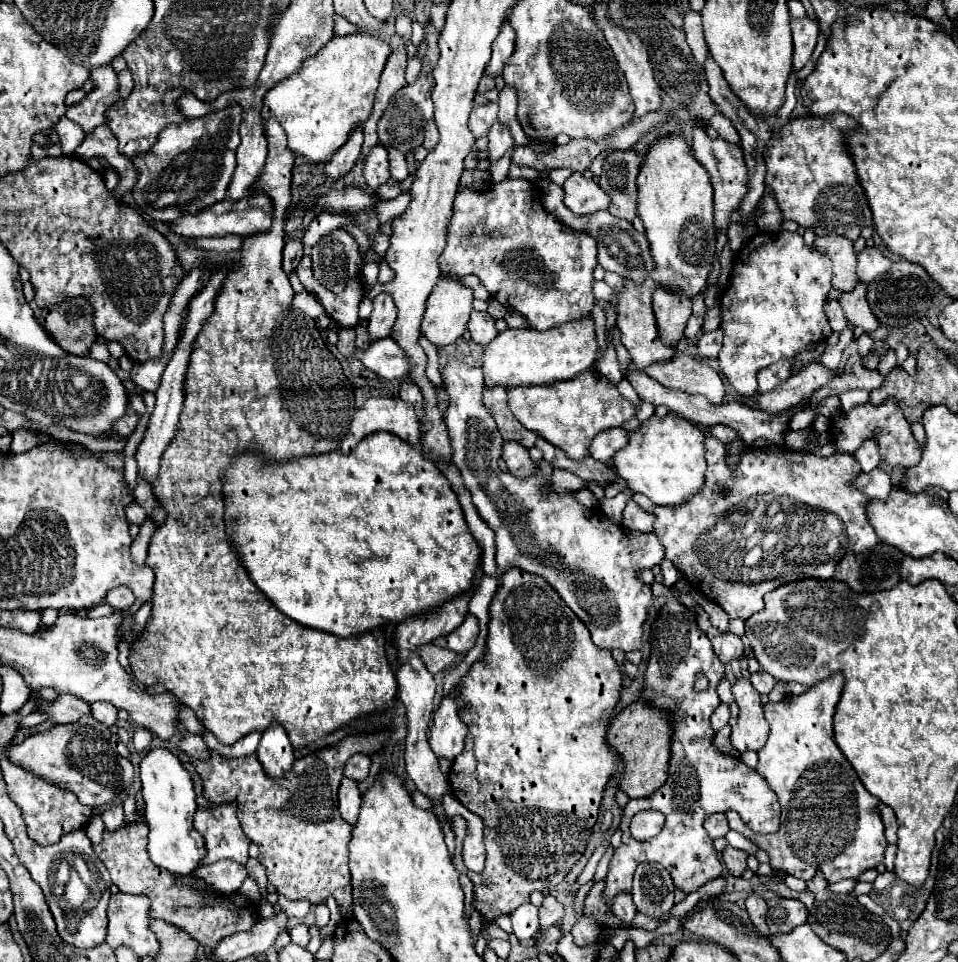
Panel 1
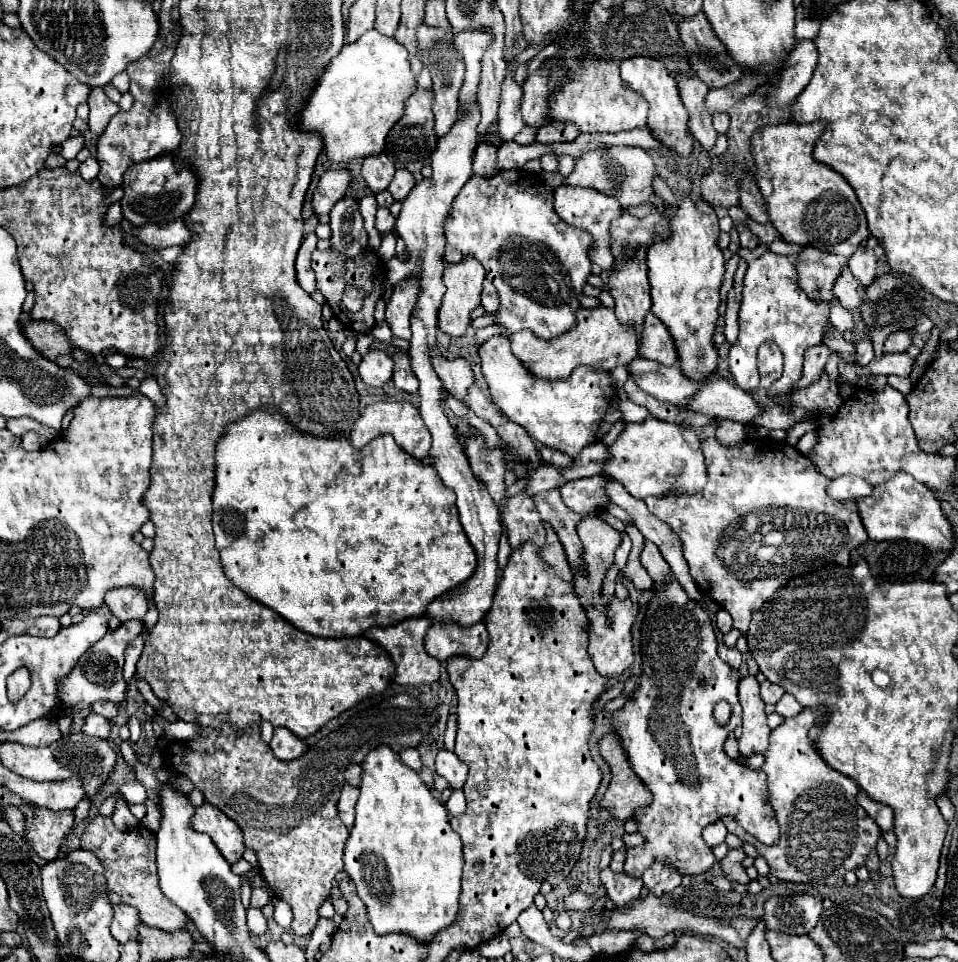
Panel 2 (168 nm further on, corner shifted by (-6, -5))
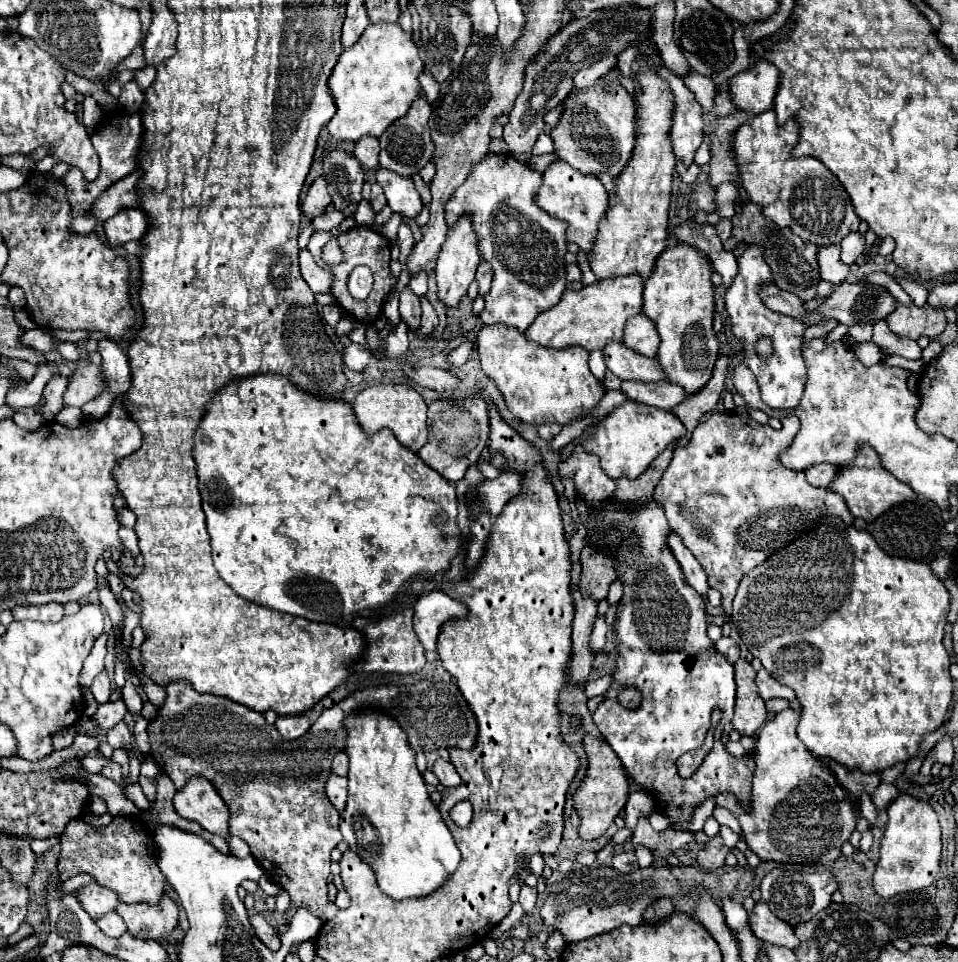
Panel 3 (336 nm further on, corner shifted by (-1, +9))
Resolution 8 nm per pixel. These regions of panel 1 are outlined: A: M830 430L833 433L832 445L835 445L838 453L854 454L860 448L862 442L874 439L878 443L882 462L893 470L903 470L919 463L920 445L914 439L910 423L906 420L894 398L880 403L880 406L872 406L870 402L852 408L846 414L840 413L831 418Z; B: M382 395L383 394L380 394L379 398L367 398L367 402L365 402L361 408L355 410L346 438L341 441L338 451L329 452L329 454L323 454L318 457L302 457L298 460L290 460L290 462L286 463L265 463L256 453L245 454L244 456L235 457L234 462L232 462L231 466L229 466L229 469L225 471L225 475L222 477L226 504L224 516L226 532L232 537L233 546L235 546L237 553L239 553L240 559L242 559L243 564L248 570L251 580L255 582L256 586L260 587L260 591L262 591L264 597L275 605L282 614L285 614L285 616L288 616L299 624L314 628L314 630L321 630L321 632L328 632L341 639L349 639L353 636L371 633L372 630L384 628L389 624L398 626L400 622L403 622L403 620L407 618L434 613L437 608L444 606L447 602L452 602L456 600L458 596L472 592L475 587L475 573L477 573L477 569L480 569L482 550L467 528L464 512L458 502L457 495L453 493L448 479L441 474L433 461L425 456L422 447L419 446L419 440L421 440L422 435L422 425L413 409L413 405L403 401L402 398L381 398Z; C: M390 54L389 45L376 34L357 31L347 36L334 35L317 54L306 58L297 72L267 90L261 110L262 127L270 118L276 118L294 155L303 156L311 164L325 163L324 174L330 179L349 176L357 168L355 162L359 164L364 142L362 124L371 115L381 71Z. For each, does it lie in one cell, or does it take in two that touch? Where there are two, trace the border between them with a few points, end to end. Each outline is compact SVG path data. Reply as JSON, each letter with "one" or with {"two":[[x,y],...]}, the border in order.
{"A":"one","B":{"two":[[418,446],[410,444],[394,433],[379,430],[368,434],[349,453],[338,450]]},"C":{"two":[[361,125],[358,124],[349,133],[347,140],[325,163]]}}

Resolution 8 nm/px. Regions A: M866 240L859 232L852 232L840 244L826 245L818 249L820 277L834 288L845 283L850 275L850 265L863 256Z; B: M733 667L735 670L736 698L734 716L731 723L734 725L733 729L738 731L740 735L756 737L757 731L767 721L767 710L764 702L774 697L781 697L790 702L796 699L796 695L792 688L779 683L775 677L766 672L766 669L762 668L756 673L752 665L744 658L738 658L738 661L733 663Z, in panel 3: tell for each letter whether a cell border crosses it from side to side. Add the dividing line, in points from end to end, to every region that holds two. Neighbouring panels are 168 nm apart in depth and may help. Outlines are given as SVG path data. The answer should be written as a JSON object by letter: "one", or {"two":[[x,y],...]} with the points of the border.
{"A":{"two":[[839,244],[840,257],[849,265]]},"B":{"two":[[757,673],[754,677],[754,682],[758,694],[765,701]]}}

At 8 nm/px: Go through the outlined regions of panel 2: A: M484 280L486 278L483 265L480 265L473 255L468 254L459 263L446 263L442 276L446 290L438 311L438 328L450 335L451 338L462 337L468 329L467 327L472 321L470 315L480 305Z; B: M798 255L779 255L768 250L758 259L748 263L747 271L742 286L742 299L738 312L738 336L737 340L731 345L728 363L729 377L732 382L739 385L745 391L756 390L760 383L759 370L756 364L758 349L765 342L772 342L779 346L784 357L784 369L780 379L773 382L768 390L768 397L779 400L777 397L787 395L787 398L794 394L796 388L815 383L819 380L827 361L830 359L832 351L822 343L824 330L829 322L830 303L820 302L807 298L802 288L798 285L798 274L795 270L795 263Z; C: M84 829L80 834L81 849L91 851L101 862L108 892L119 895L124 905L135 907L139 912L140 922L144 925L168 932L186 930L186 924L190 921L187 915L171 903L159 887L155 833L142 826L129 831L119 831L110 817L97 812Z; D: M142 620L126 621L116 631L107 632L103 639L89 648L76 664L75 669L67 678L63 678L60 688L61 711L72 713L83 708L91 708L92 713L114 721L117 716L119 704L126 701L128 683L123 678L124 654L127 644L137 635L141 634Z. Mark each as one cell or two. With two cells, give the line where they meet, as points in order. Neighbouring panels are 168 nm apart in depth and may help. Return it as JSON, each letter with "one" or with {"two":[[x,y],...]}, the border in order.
{"A":"one","B":{"two":[[821,343],[809,346],[804,351],[801,376],[795,383],[796,387]]},"C":"one","D":{"two":[[116,705],[112,701],[96,701],[90,707]]}}

